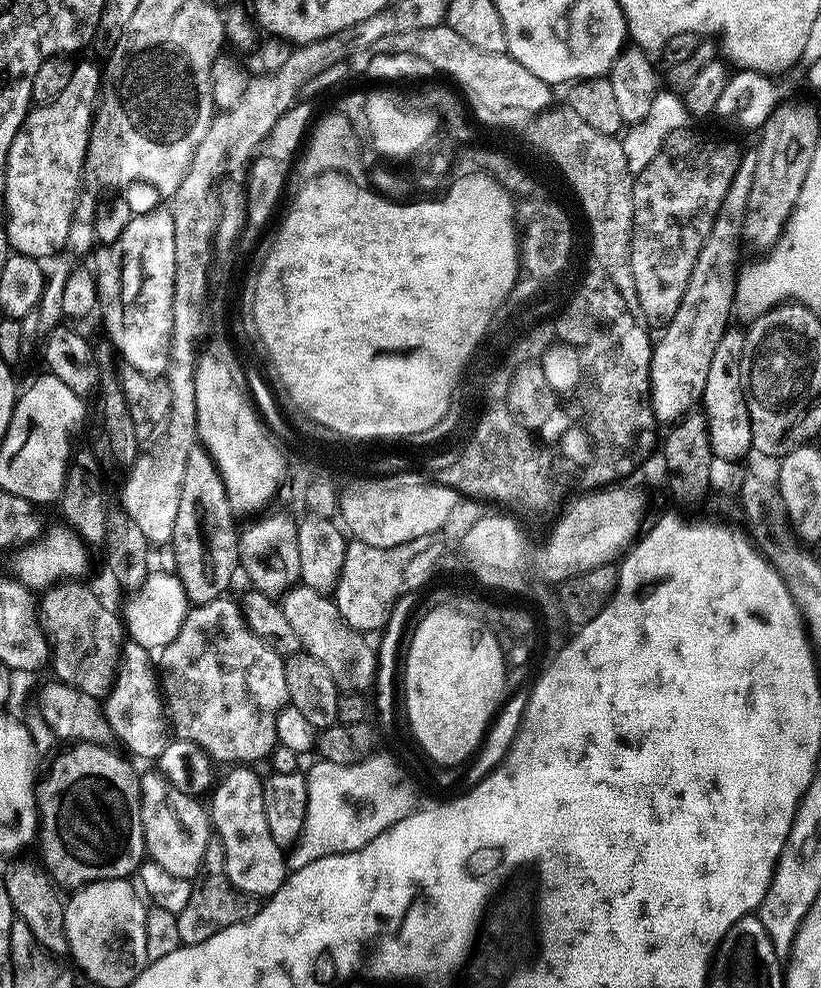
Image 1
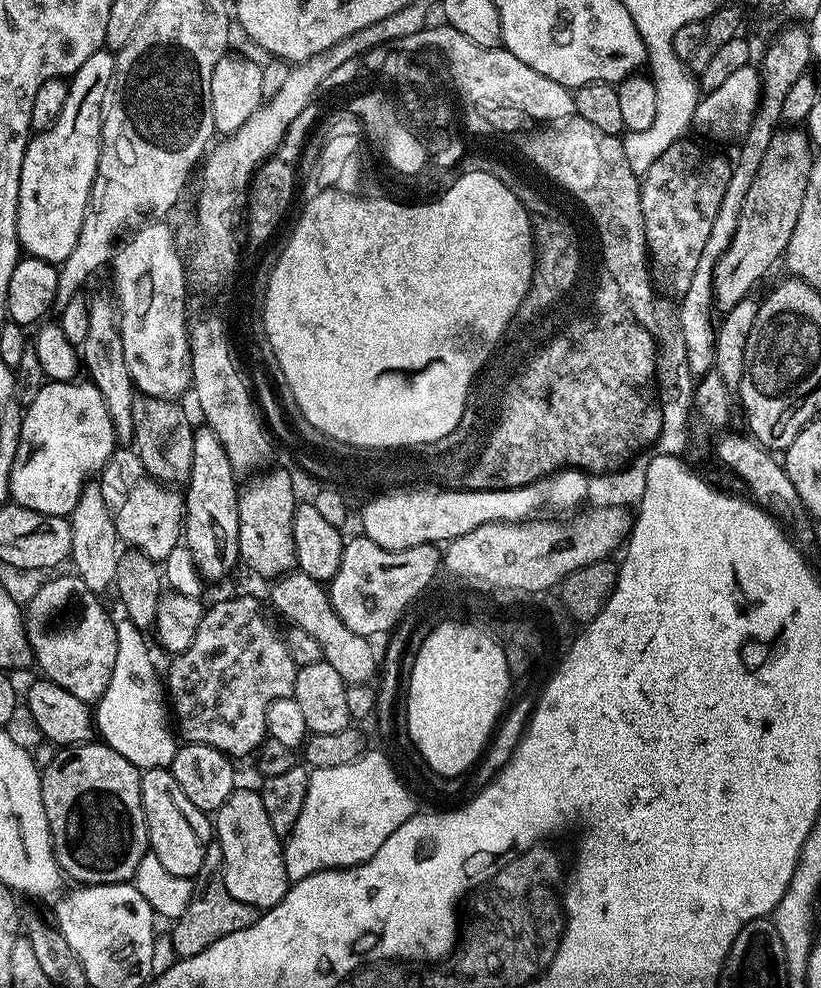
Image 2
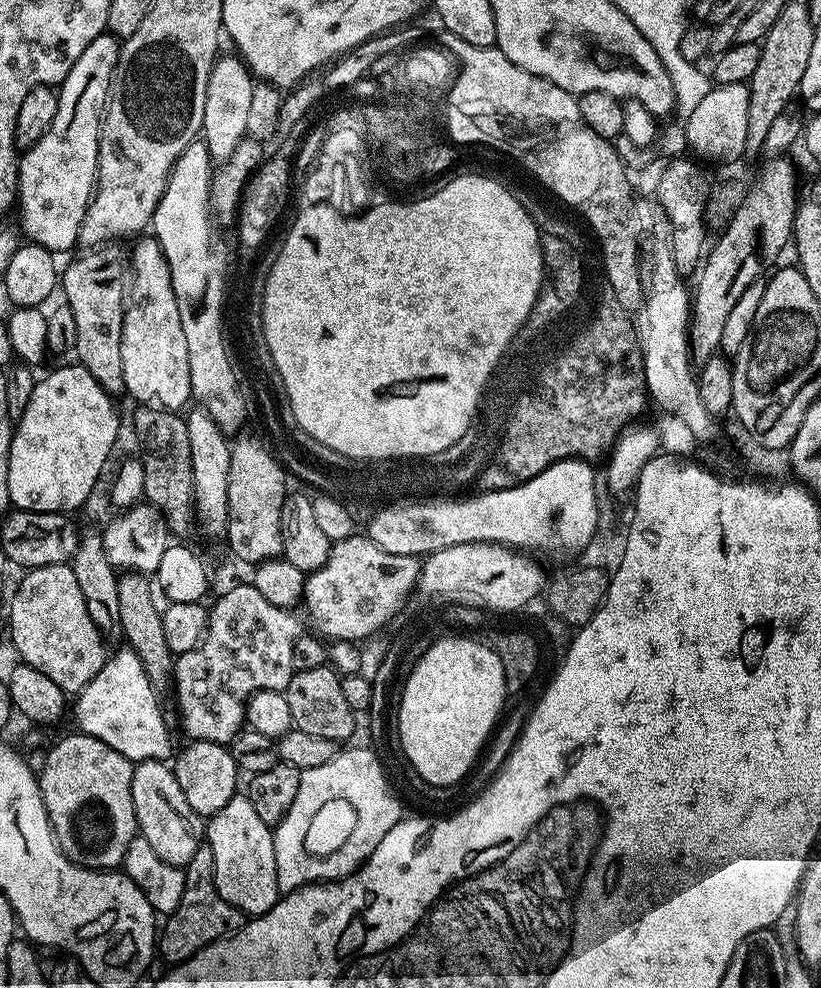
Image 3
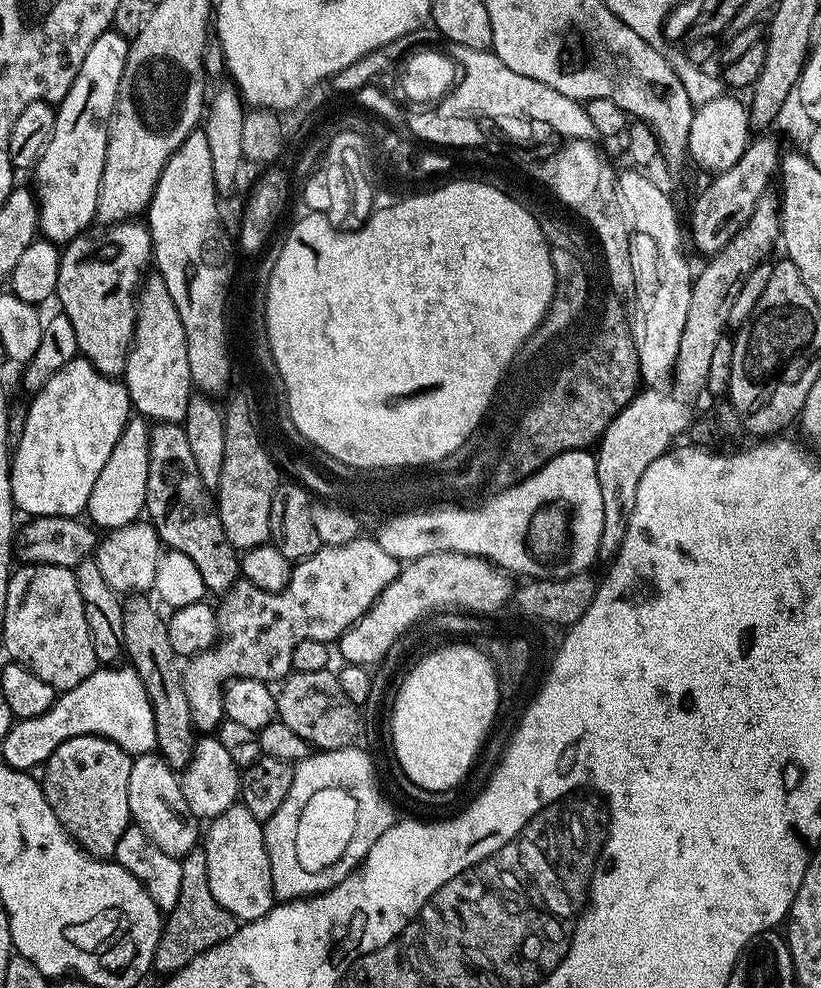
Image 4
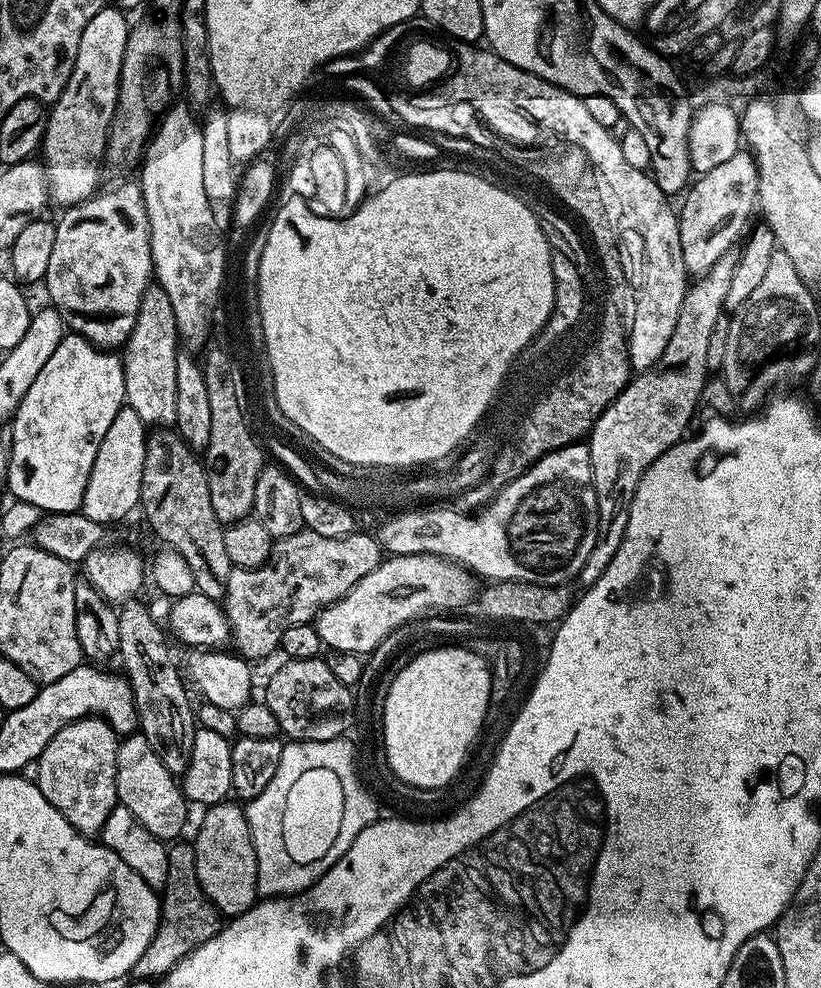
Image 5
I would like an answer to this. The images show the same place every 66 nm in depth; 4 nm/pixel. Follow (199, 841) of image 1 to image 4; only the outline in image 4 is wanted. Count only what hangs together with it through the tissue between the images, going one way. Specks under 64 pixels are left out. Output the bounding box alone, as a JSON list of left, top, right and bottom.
[128,754,198,858]

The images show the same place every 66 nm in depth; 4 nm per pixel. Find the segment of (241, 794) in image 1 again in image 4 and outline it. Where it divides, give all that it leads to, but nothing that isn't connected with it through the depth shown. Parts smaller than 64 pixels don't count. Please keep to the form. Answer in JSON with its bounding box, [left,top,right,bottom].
[202,802,274,921]

